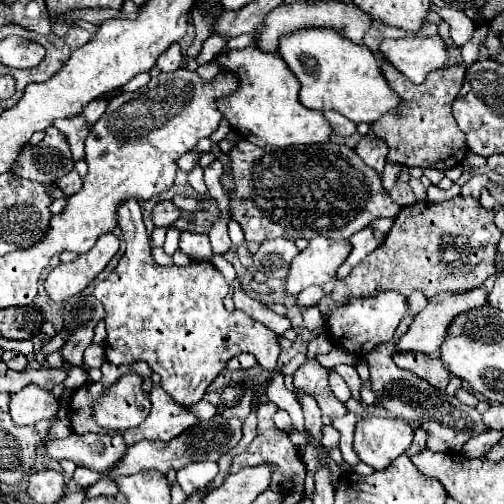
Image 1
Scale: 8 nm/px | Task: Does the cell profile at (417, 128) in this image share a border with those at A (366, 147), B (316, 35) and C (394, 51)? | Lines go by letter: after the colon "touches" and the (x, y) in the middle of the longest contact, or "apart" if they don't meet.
A: touches (387, 147)
B: touches (389, 86)
C: touches (406, 75)

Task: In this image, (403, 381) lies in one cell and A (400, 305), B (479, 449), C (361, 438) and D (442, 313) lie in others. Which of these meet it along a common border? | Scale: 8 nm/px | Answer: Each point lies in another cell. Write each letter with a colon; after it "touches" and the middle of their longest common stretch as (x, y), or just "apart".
A: touches (394, 331)
B: touches (473, 437)
C: touches (403, 420)
D: touches (411, 323)

